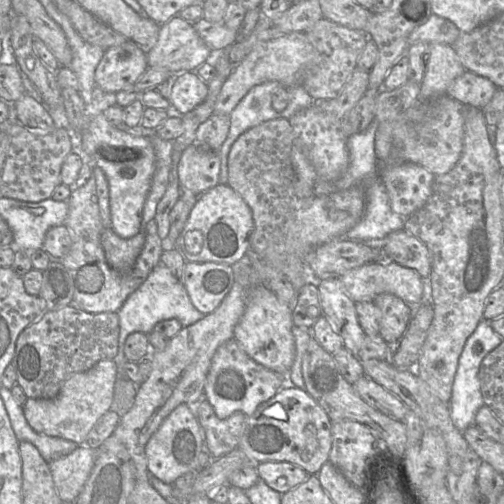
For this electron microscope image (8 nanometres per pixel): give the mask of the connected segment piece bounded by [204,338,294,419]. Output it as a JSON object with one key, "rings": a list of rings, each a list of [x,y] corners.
{"rings":[[[232,338],[228,341],[226,341],[225,343],[223,343],[222,345],[220,345],[217,349],[217,351],[215,352],[213,358],[212,358],[212,362],[210,365],[210,369],[207,375],[207,379],[206,379],[206,383],[205,383],[205,387],[204,387],[204,397],[208,400],[208,402],[213,406],[216,415],[220,418],[220,419],[226,419],[229,416],[231,416],[233,413],[237,412],[237,411],[241,411],[243,412],[245,415],[250,416],[252,415],[256,409],[258,408],[258,406],[260,404],[262,404],[263,402],[268,401],[269,399],[271,399],[272,397],[274,397],[276,395],[276,393],[283,388],[284,386],[294,386],[294,385],[288,385],[287,384],[287,376],[283,375],[281,373],[272,371],[266,367],[264,367],[263,365],[257,363],[256,361],[254,361],[237,343],[237,341]]]}

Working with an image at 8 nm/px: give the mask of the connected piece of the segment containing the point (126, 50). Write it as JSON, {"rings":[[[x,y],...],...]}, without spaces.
{"rings":[[[131,40],[104,52],[95,71],[96,87],[108,94],[116,94],[133,86],[148,68],[146,49]]]}

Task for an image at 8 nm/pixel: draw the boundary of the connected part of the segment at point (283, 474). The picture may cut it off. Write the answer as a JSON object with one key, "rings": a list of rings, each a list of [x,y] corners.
{"rings":[[[265,461],[256,465],[259,477],[273,490],[284,494],[305,482],[309,474],[286,461]]]}

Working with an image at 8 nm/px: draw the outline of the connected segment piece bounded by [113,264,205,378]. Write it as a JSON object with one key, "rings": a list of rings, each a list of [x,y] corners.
{"rings":[[[158,264],[145,281],[129,295],[117,315],[119,318],[118,353],[113,360],[117,364],[118,378],[127,377],[123,373],[123,365],[128,361],[124,354],[124,343],[128,335],[134,332],[149,334],[154,326],[163,320],[176,319],[186,327],[205,316],[193,306],[184,284],[162,264]]]}

